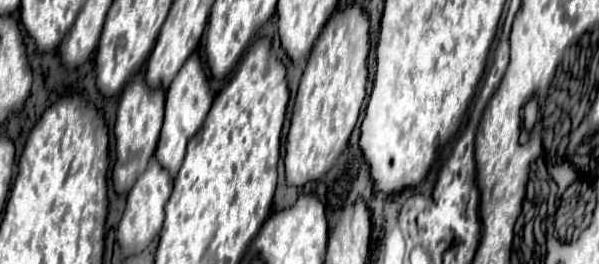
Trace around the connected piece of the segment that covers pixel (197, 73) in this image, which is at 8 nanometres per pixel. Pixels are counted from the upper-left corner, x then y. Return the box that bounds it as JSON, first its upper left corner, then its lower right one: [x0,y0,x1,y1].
[156,53,214,177]

